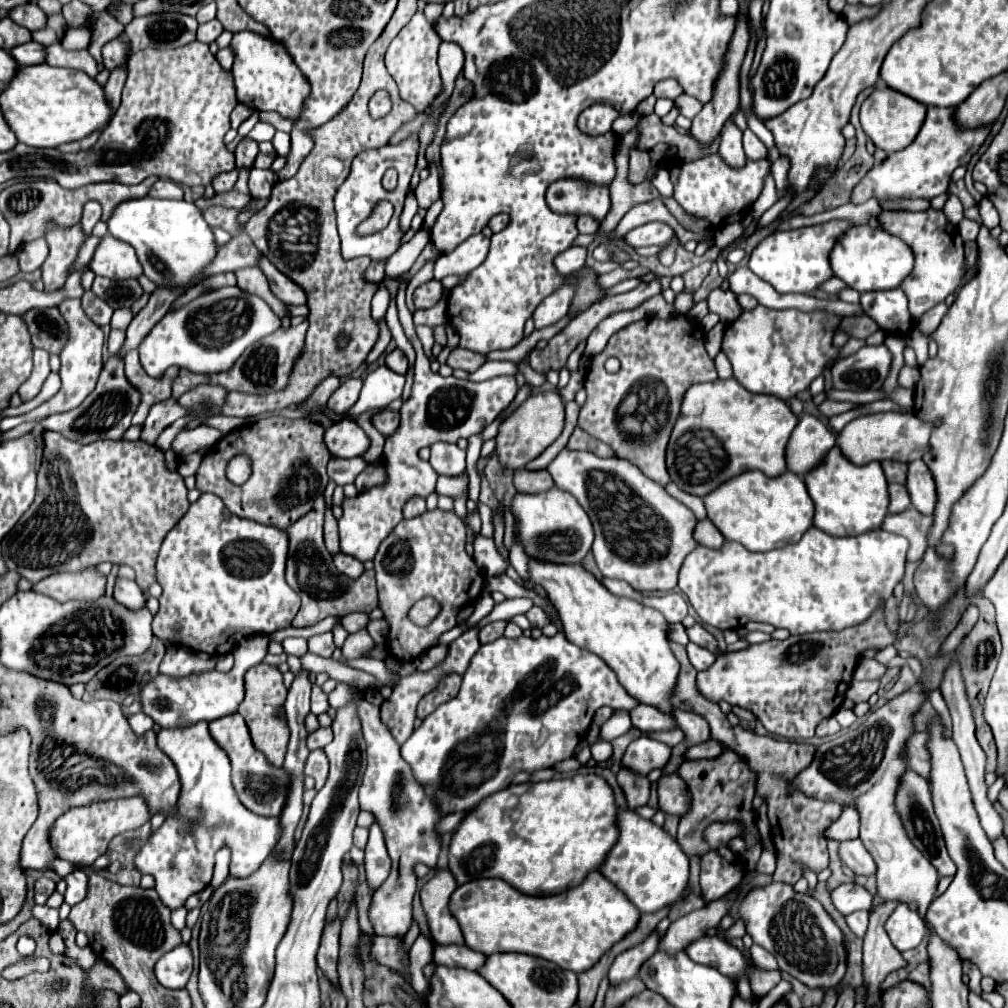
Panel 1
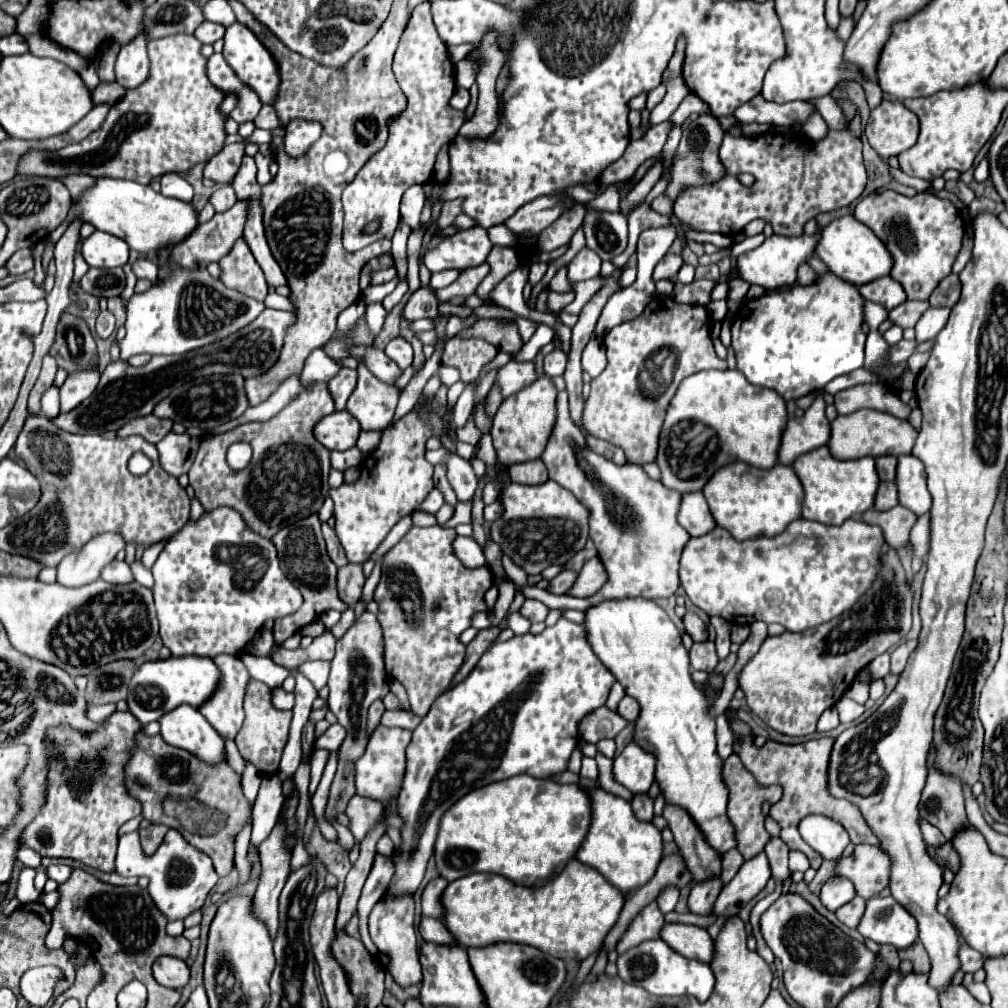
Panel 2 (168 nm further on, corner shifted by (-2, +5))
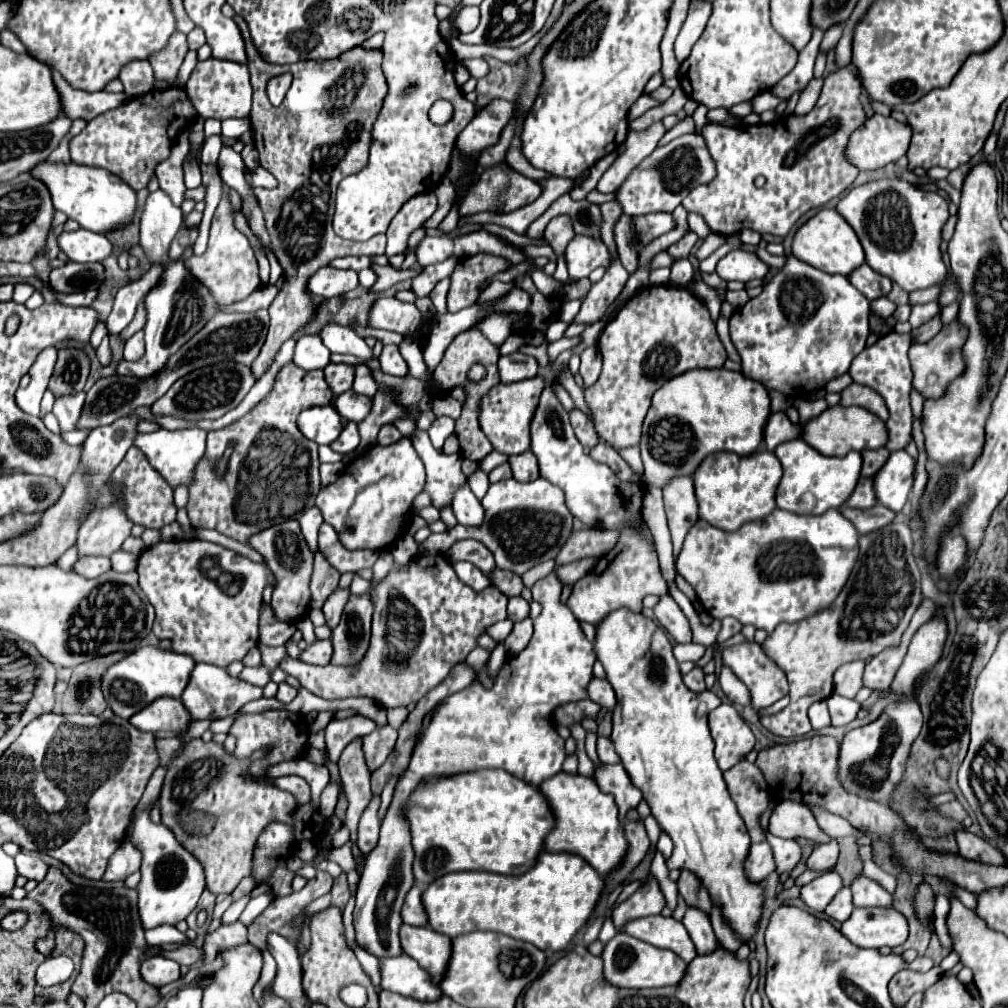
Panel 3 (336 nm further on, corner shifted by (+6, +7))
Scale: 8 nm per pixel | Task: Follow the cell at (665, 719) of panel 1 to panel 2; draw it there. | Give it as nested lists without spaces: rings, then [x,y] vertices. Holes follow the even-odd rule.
[[[624,696],[624,698],[618,702],[618,710],[616,710],[616,712],[618,712],[624,720],[634,722],[636,716],[638,716],[638,712],[640,712],[640,706],[638,706],[638,702],[636,702],[634,698]]]

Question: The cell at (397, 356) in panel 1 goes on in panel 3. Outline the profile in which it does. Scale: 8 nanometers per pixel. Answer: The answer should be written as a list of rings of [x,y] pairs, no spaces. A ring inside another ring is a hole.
[[[396,344],[384,346],[378,362],[380,362],[380,366],[382,366],[382,372],[386,372],[386,374],[390,374],[390,376],[406,376],[406,374],[408,374],[406,360],[402,358],[402,354],[400,354],[400,350],[398,350]]]

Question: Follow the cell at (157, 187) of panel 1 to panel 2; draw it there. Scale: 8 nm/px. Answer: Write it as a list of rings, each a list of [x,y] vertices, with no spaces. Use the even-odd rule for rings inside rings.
[[[178,172],[164,174],[160,178],[160,184],[162,184],[162,194],[164,196],[176,198],[176,200],[182,200],[182,202],[192,202],[194,190],[192,190],[192,186],[186,182],[186,178],[182,174],[178,174]]]

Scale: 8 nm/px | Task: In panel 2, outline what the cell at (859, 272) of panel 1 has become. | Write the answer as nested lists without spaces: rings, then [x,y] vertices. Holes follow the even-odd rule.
[[[852,214],[834,218],[828,226],[820,230],[820,242],[816,244],[816,256],[828,266],[830,272],[834,272],[836,276],[856,286],[862,286],[866,282],[882,278],[884,274],[890,274],[890,268],[894,262],[886,246],[874,236],[874,232],[862,222],[858,222]]]

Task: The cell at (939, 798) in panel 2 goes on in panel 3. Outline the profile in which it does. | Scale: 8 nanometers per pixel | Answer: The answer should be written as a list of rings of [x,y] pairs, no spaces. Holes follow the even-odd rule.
[[[958,828],[954,832],[954,838],[958,842],[958,850],[962,856],[970,860],[984,860],[990,864],[1004,864],[1004,856],[1000,850],[996,850],[986,838],[968,832],[966,828]]]

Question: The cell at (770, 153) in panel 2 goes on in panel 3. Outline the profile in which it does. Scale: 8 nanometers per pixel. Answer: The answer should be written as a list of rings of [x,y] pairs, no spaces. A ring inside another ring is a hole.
[[[840,68],[838,72],[824,78],[822,94],[816,106],[806,116],[788,116],[788,118],[780,118],[778,122],[756,124],[756,126],[738,124],[734,128],[722,124],[706,124],[702,128],[702,136],[708,144],[710,156],[716,162],[718,174],[716,180],[712,180],[712,184],[694,188],[682,200],[682,206],[686,208],[686,212],[700,214],[708,224],[710,232],[714,234],[732,236],[744,228],[750,228],[760,234],[772,234],[784,238],[800,216],[804,216],[812,208],[822,208],[832,198],[838,198],[856,180],[858,168],[850,164],[850,160],[844,154],[844,148],[850,140],[850,134],[866,120],[860,104],[860,92],[862,88],[858,80],[852,76],[852,72],[848,68]],[[756,176],[766,178],[766,184],[762,188],[754,186]]]

